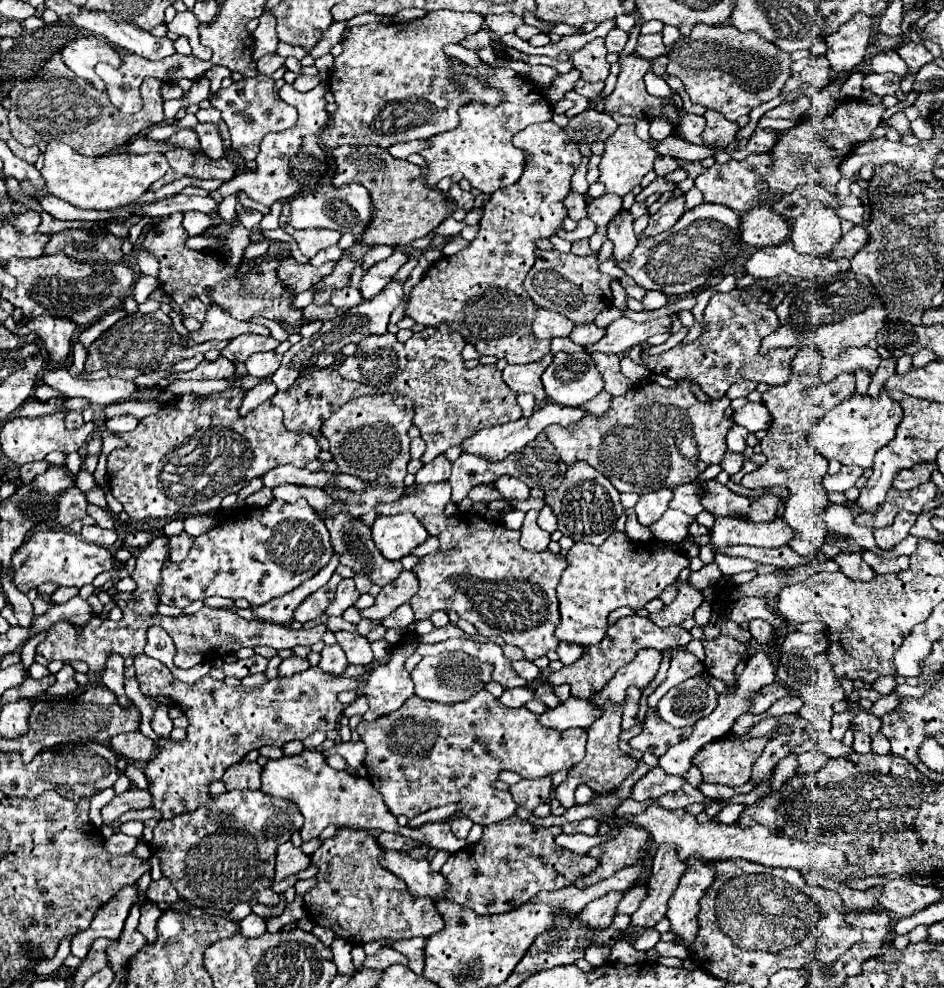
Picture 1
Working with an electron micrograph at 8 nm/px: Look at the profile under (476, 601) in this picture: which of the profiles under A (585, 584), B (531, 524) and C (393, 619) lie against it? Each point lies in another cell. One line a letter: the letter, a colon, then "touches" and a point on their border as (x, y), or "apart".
A: touches (558, 602)
B: touches (527, 549)
C: touches (412, 611)

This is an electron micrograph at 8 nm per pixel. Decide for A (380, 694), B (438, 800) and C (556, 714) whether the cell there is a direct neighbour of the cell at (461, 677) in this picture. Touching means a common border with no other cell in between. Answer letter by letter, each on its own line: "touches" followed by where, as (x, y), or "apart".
A: touches (412, 683)
B: touches (448, 702)
C: apart

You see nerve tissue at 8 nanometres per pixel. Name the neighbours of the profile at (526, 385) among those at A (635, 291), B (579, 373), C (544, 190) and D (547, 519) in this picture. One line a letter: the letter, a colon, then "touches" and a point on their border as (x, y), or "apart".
A: apart
B: touches (542, 380)
C: touches (531, 361)
D: apart

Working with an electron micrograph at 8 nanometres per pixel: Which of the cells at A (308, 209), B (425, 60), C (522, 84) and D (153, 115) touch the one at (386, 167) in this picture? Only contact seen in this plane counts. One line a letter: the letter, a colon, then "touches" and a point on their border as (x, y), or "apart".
A: touches (371, 198)
B: touches (359, 146)
C: touches (425, 180)
D: apart

